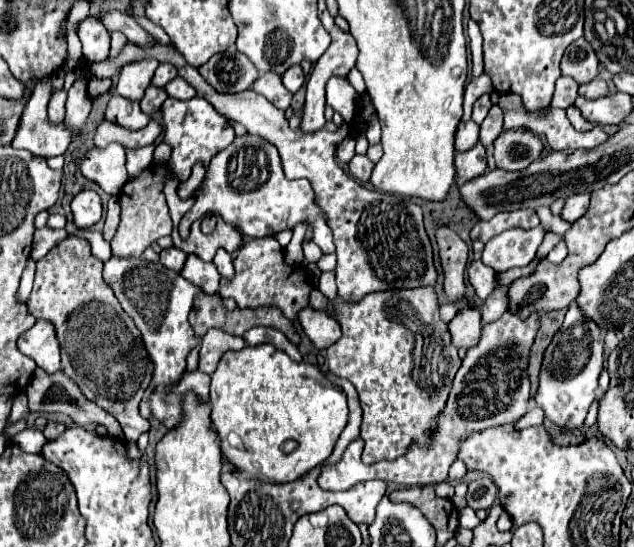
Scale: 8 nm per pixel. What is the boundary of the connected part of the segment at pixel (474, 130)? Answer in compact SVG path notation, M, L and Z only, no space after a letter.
M469 120L469 122L459 122L459 130L455 132L455 150L465 152L473 148L479 140L479 126Z

